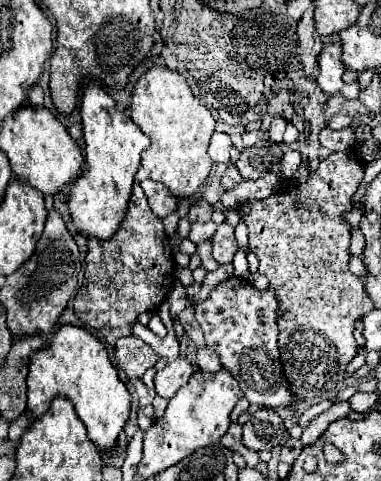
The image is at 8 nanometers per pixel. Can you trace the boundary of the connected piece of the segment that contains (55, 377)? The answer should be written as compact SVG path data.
M62 325L38 353L30 355L26 383L28 411L34 417L44 415L54 397L68 397L86 425L88 437L100 447L100 451L110 453L116 447L116 437L128 421L130 393L120 381L104 343L100 343L90 331L76 325Z

